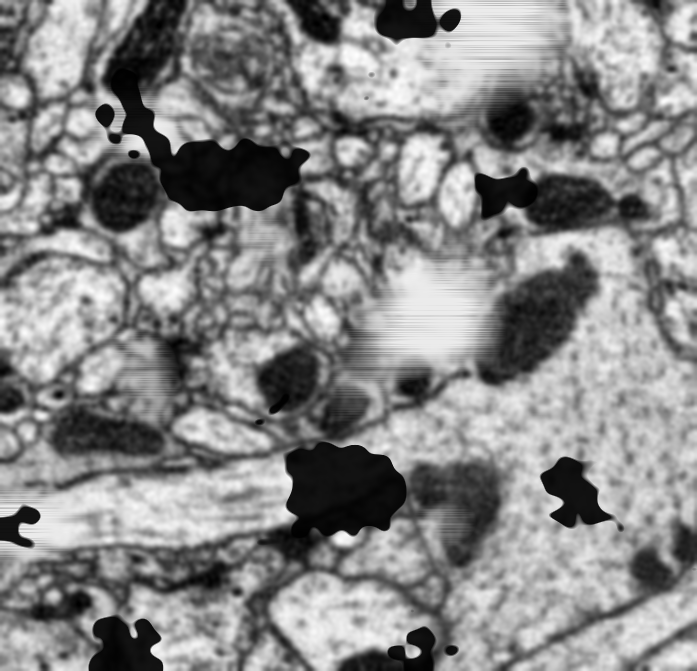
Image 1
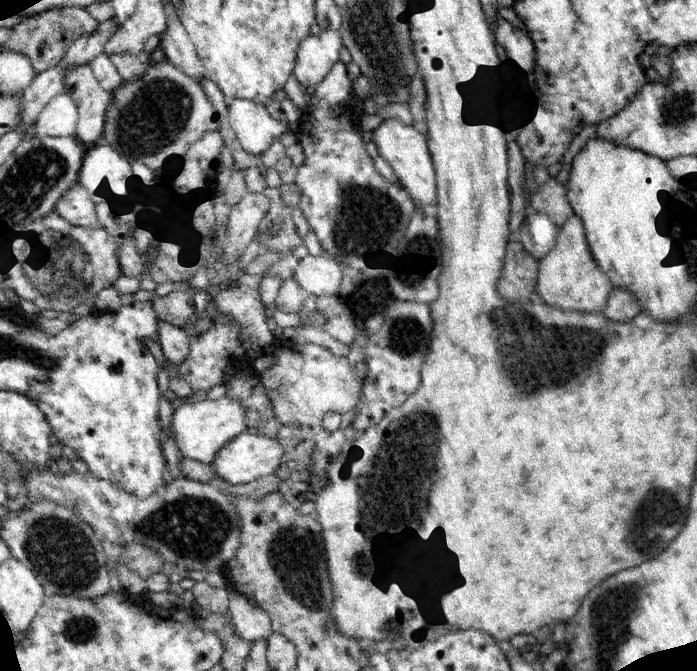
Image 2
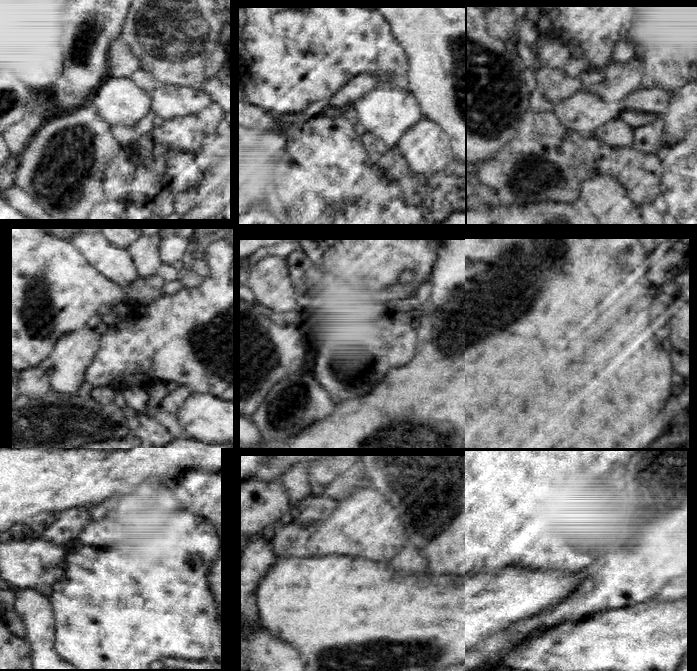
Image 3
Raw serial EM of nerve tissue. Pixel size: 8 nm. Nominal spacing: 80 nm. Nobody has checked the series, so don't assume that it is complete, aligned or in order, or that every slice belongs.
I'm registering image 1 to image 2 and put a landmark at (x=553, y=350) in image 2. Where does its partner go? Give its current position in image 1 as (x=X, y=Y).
(x=464, y=510)

